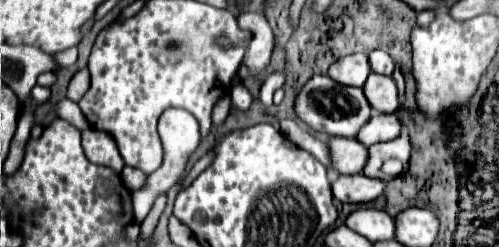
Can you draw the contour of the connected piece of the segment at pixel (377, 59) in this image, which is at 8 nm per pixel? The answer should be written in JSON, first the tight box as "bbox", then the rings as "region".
{"bbox":[368,50,394,74],"region":[[[374,50],[368,54],[368,60],[370,60],[370,66],[372,66],[372,72],[378,72],[378,74],[392,74],[394,72],[394,60],[388,56],[388,52],[384,50]]]}

